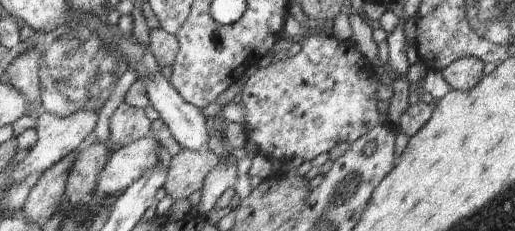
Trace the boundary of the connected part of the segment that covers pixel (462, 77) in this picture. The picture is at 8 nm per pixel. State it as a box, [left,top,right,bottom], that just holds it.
[442,56,484,91]

